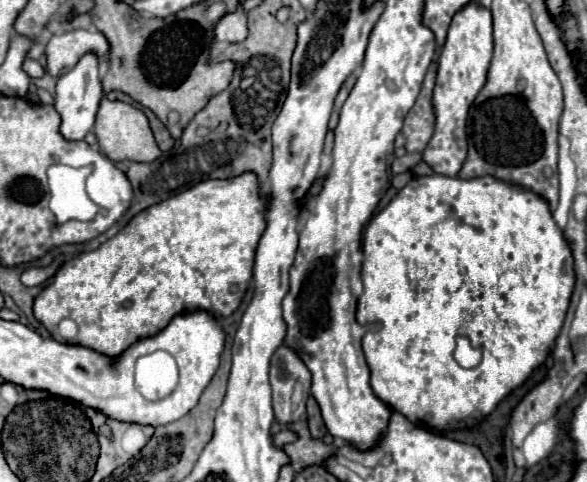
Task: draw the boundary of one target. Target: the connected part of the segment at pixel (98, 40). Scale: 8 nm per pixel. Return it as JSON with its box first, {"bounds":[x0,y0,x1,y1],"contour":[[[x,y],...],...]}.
{"bounds":[45,29,109,77],"contour":[[[73,29],[65,31],[61,35],[51,35],[45,45],[45,57],[47,57],[47,73],[53,77],[59,77],[63,69],[75,67],[81,55],[85,53],[97,53],[99,57],[109,51],[109,43],[103,33],[93,33],[89,29]]]}

